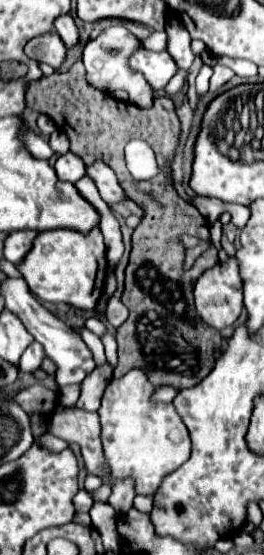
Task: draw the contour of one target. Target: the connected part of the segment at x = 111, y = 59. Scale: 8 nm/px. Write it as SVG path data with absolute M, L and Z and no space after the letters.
M108 27L96 39L90 39L82 51L82 63L86 67L88 85L102 91L110 91L110 93L116 89L124 89L128 93L128 101L134 103L136 107L140 109L152 107L152 101L154 101L152 87L146 83L142 73L136 73L128 67L128 57L138 47L140 47L138 39L124 27Z

